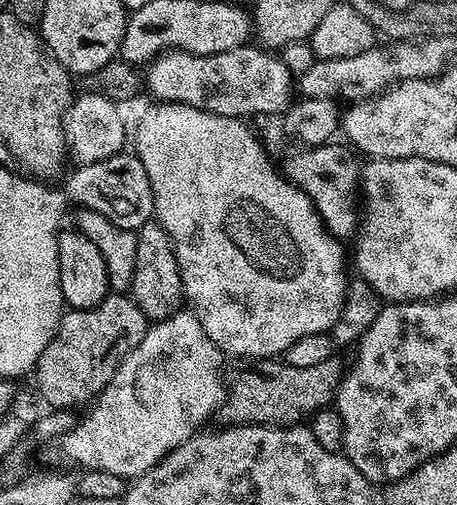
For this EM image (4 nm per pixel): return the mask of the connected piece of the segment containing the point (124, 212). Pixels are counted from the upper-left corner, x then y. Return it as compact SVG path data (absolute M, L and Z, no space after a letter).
M122 151L73 171L63 189L55 185L48 188L59 199L59 213L62 217L68 214L71 202L75 207L102 213L120 228L137 230L152 220L154 214L150 178L136 154Z

